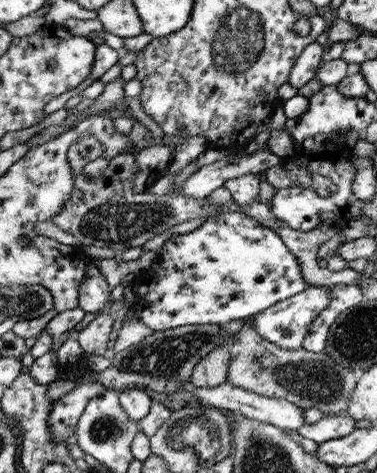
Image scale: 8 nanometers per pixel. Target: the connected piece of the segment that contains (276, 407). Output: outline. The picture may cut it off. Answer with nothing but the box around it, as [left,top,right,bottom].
[177,382,306,430]

